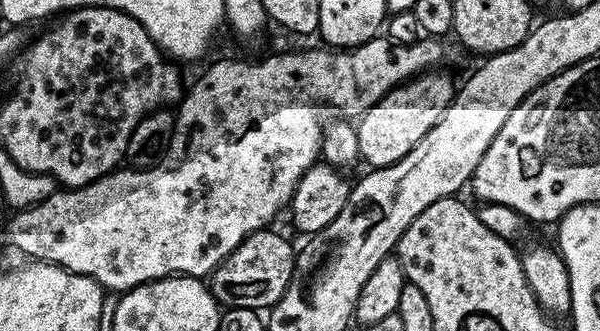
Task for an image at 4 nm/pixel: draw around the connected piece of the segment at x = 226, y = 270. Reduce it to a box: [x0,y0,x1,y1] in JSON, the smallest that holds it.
[210,230,298,309]

